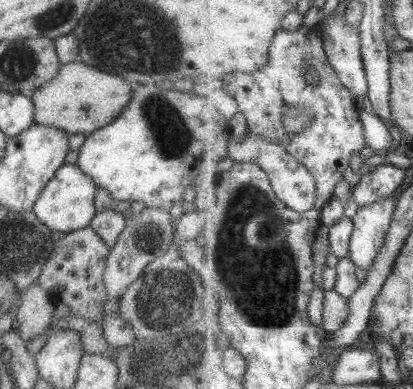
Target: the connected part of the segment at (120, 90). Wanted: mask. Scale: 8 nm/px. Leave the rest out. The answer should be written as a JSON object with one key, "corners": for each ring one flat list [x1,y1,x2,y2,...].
{"corners":[[75,60,60,66,57,75,30,93,33,103,33,122,49,126,69,135,88,135,95,129,109,124,129,102,131,88,125,79,106,74,97,67]]}

